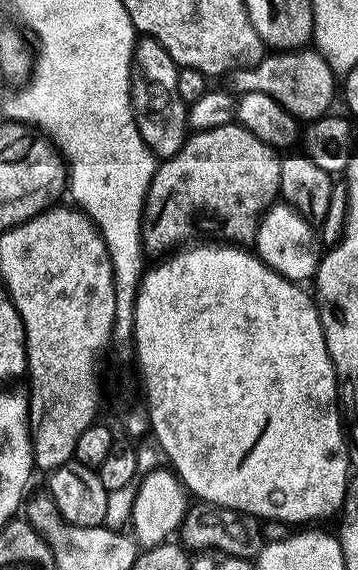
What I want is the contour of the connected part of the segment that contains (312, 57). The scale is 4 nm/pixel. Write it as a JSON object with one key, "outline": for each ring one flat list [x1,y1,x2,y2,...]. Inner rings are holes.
{"outline":[[311,47,268,52,252,69,236,69,230,74,229,81,230,88,239,95,261,91,281,98,285,111,303,123,328,116,330,109,327,108,337,101,337,75,323,56]]}

